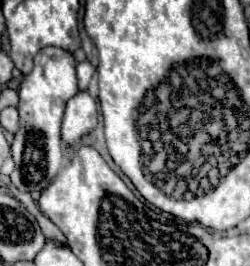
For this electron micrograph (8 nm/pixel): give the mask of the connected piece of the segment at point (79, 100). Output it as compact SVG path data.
M80 90L66 102L64 122L62 122L62 140L66 144L76 144L82 134L94 130L98 122L96 100L88 90Z

